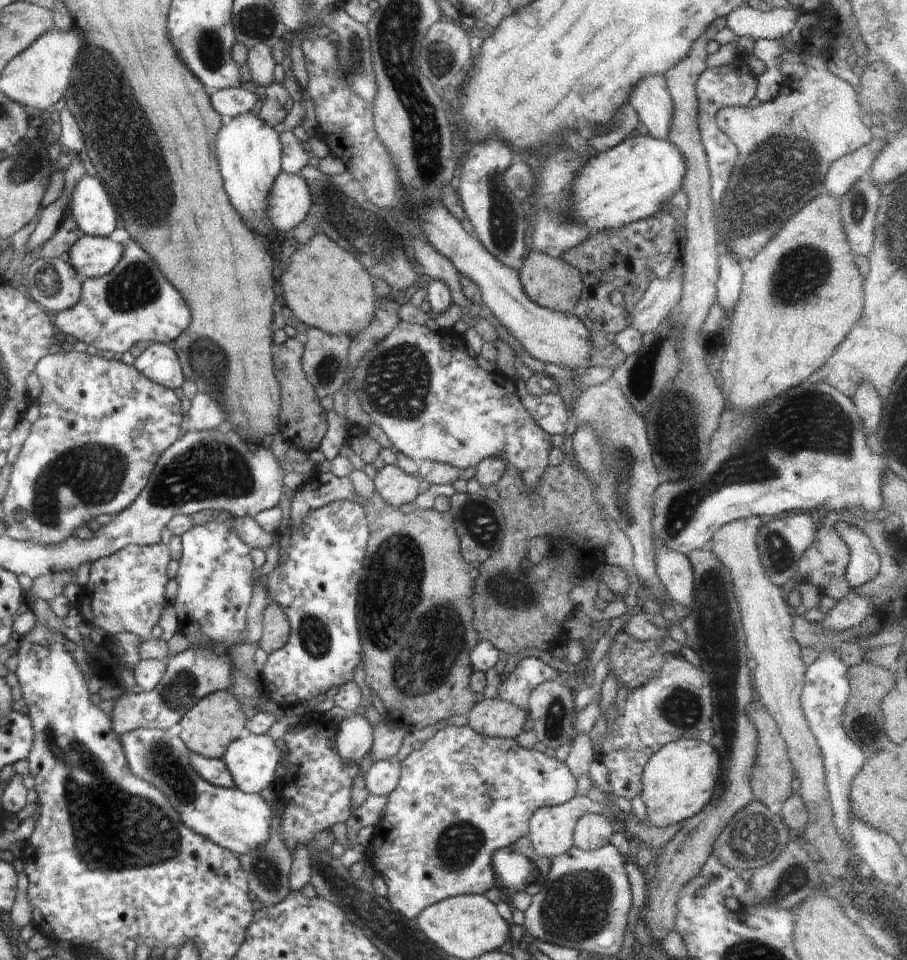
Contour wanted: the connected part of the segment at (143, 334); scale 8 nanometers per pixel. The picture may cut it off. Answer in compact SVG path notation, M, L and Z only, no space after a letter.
M130 236L123 245L123 258L114 270L100 278L82 279L82 298L74 307L54 314L56 328L84 344L119 355L138 342L172 344L190 324L190 312L134 238Z

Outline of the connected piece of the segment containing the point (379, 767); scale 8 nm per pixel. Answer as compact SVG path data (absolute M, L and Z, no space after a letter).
M397 757L374 762L366 771L365 781L369 794L387 797L396 788L400 778Z

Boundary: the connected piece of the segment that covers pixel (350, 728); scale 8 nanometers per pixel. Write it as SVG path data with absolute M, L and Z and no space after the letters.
M346 716L336 728L336 746L343 762L359 766L373 745L373 729L364 716Z

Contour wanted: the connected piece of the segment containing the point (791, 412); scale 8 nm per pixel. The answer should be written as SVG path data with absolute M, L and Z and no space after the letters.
M808 379L752 408L750 412L736 410L725 400L718 428L710 438L710 454L702 470L690 480L662 482L654 492L653 538L664 546L689 555L712 541L717 530L733 520L750 516L778 516L782 512L804 512L814 508L831 511L878 512L884 506L882 476L887 461L874 454L866 443L867 435L853 399L828 384L812 383Z

